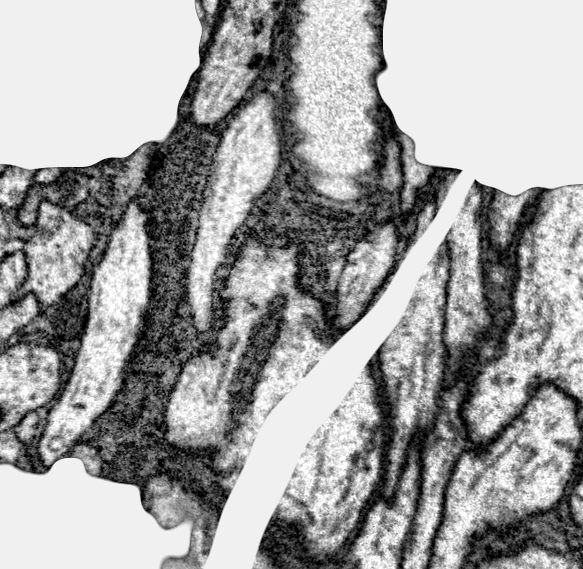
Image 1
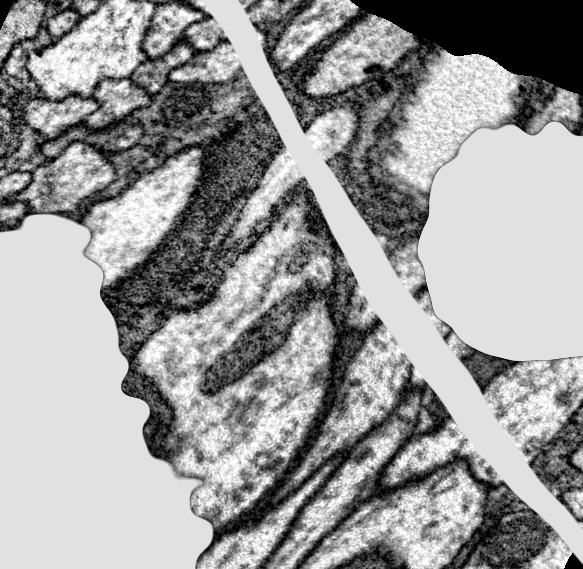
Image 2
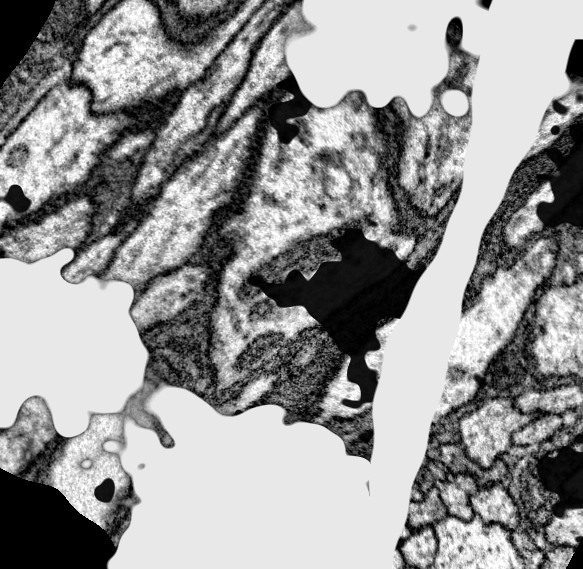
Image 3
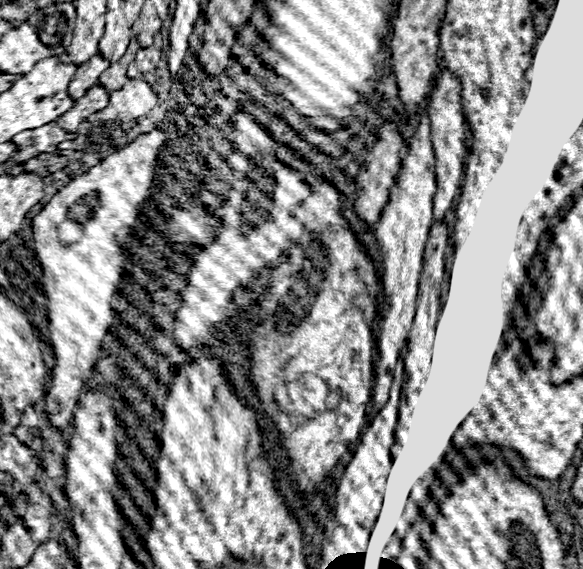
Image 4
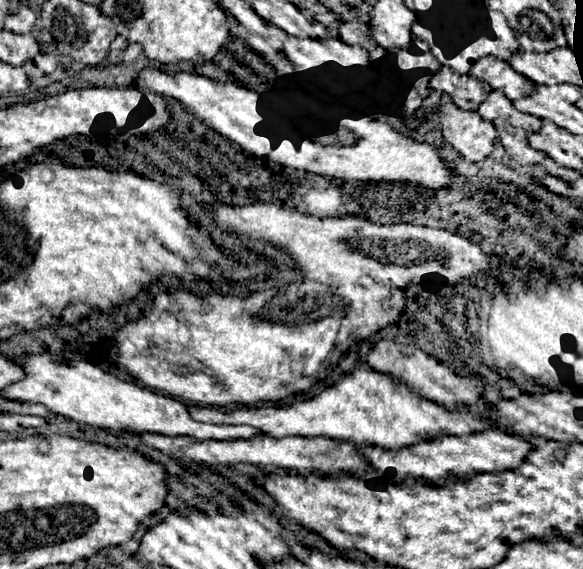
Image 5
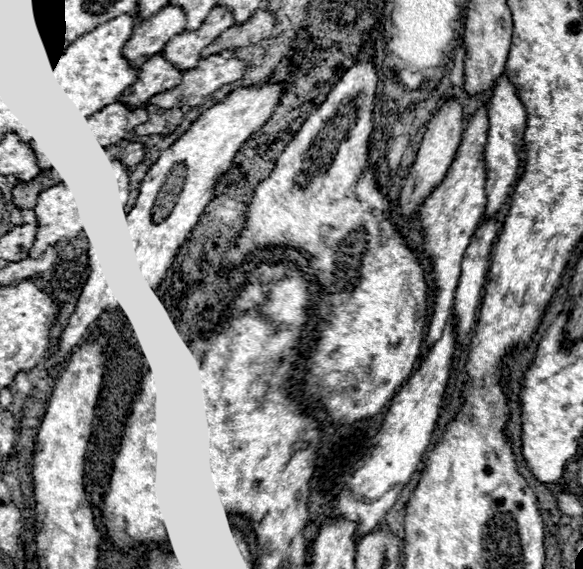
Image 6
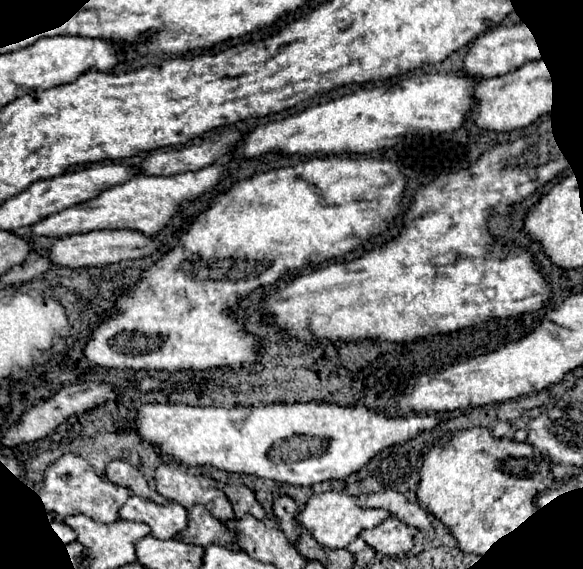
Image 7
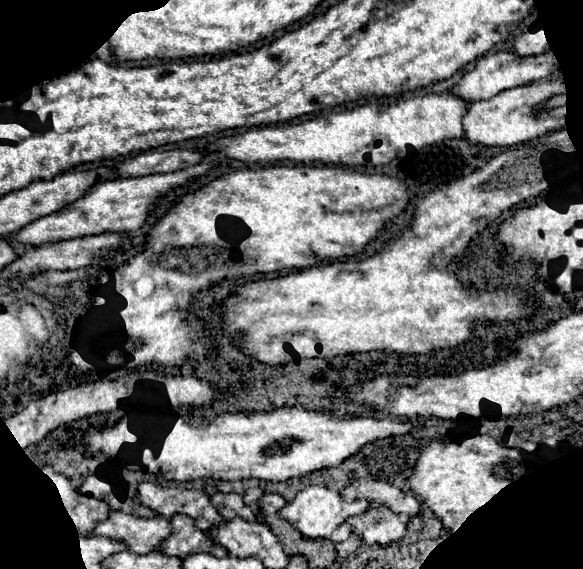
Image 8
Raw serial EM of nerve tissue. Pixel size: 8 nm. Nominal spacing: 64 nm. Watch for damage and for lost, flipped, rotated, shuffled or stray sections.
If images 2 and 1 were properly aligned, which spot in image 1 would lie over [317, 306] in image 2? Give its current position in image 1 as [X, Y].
[310, 287]

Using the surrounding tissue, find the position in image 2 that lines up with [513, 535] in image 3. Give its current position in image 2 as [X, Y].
[37, 89]

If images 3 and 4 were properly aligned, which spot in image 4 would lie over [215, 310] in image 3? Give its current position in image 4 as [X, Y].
[328, 218]

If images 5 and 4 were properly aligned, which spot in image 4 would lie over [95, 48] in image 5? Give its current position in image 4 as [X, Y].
[25, 459]

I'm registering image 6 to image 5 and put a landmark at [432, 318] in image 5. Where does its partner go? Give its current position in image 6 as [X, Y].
[381, 162]

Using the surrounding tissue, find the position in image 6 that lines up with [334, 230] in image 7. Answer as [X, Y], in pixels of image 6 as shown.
[354, 333]

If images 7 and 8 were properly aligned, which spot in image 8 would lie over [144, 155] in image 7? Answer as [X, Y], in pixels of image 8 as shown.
[145, 153]

